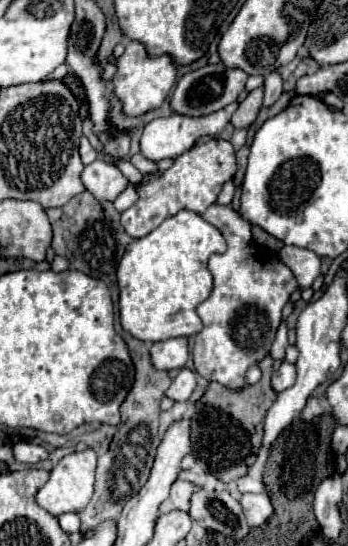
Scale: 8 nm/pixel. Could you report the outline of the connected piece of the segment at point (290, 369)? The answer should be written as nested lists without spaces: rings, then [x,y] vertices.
[[[281,362],[281,366],[273,372],[273,376],[271,376],[271,388],[273,388],[273,392],[283,392],[283,390],[287,390],[287,388],[291,388],[293,384],[295,384],[295,366],[293,364],[289,364],[289,362]]]

